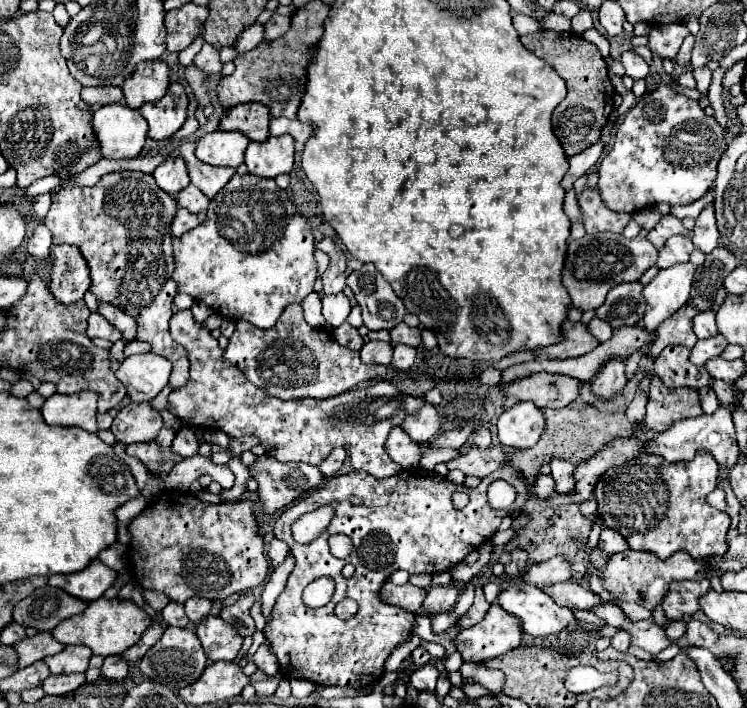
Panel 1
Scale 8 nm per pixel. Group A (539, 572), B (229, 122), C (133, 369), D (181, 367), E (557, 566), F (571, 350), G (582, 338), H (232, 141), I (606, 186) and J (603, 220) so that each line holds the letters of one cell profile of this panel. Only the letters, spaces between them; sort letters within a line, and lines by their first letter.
A E
B
C
D
F G
H
I
J

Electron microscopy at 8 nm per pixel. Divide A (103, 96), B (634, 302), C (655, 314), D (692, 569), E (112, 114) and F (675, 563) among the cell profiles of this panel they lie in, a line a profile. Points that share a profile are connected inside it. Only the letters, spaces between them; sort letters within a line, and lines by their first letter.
A
B
C
D F
E

